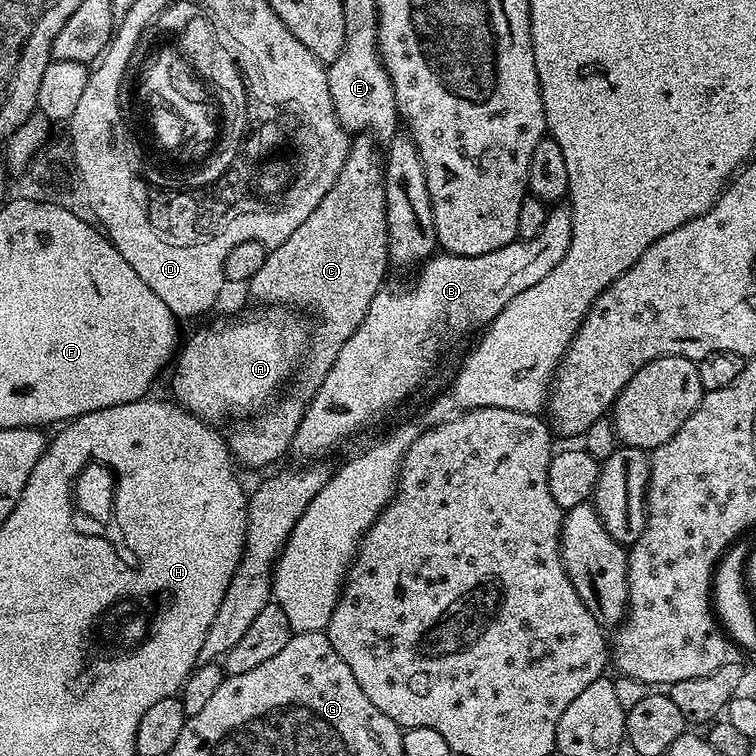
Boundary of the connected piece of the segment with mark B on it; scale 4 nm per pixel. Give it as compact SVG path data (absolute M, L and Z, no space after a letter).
M560 202L548 208L546 222L534 238L517 238L490 254L436 254L419 265L417 272L420 273L412 285L389 283L380 288L378 294L374 294L374 302L370 302L370 310L366 310L366 318L362 318L358 330L346 338L342 350L338 350L338 358L334 358L334 366L330 366L330 374L326 374L322 386L304 409L304 417L292 440L291 455L296 455L302 460L300 462L315 461L315 456L326 455L347 436L362 431L367 424L386 415L395 404L402 403L431 374L432 363L439 358L447 340L472 332L475 328L483 329L510 301L518 298L522 290L530 290L530 286L542 282L542 278L546 278L546 274L562 262L571 237L572 209L567 203Z

